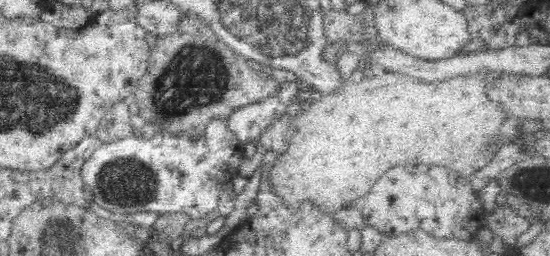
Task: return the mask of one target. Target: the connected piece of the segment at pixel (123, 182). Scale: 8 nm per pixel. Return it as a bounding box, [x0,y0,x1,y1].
[80,116,244,217]

